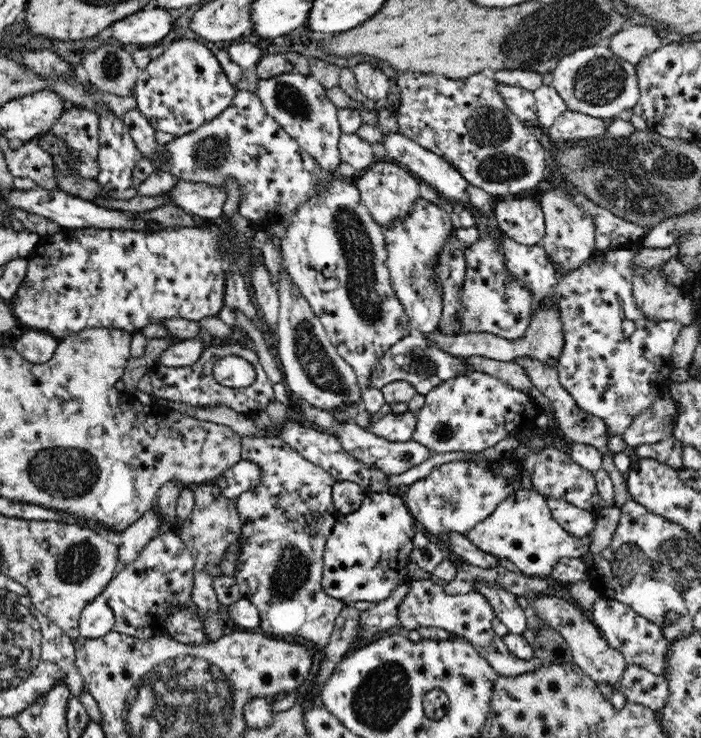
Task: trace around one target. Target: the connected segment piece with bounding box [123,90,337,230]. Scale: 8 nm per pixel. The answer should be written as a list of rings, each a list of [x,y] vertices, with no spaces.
[[[236,90],[232,104],[224,108],[218,116],[202,123],[195,131],[187,132],[175,137],[164,146],[156,141],[155,130],[150,126],[146,117],[138,111],[138,108],[130,110],[123,123],[130,133],[135,145],[142,156],[152,160],[160,160],[165,156],[165,171],[169,172],[176,180],[188,184],[205,184],[210,188],[226,190],[228,178],[234,178],[238,185],[238,214],[248,220],[256,229],[271,229],[278,220],[290,220],[290,216],[302,208],[310,198],[320,196],[324,190],[330,188],[332,180],[337,175],[322,168],[314,157],[306,152],[282,127],[269,116],[264,104],[258,99],[256,93],[245,90]]]

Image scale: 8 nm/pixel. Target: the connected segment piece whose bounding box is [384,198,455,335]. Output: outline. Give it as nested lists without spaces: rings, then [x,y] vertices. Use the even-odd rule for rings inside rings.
[[[418,198],[414,210],[406,220],[396,220],[392,228],[384,228],[388,248],[386,265],[390,269],[392,287],[402,301],[410,324],[423,335],[437,332],[442,314],[442,289],[433,283],[433,266],[437,254],[442,252],[446,237],[454,231],[449,214],[438,203],[432,204],[424,198]]]

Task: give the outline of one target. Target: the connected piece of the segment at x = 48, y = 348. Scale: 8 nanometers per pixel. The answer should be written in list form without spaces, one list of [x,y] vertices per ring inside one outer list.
[[[25,331],[14,343],[15,350],[30,362],[43,363],[52,358],[60,340],[44,331]]]

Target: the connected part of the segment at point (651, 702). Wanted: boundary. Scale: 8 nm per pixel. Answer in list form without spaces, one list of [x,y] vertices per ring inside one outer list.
[[[628,666],[623,672],[619,689],[630,703],[641,704],[657,713],[666,706],[670,687],[666,677],[654,674],[641,666]]]

